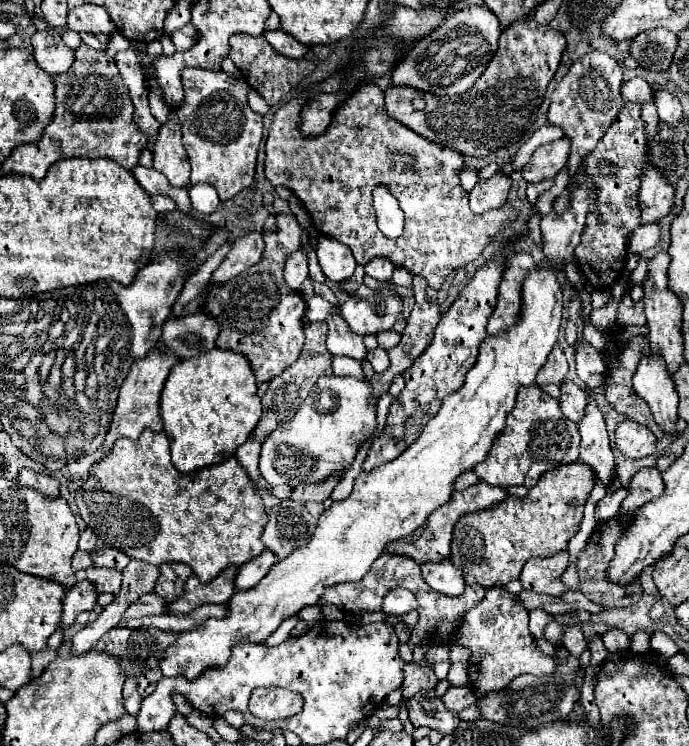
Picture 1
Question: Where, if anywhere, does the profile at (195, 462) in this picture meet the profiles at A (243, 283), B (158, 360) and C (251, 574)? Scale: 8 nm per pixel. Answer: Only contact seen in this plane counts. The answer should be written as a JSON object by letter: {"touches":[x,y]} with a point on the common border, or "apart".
{"A":{"touches":[244,357]},"B":{"touches":[160,394]},"C":"apart"}

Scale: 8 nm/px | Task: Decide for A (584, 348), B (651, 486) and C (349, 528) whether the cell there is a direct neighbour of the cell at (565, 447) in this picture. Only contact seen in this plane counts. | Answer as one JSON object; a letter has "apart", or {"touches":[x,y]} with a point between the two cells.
{"A":"apart","B":"apart","C":{"touches":[504,423]}}

